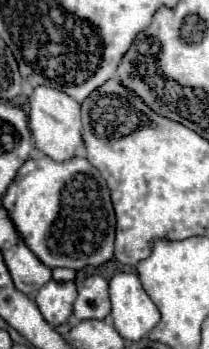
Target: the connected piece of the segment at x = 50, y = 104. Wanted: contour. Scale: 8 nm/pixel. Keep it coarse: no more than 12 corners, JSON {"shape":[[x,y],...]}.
{"shape":[[60,90],[30,94],[34,146],[56,162],[82,148],[80,104]]}

